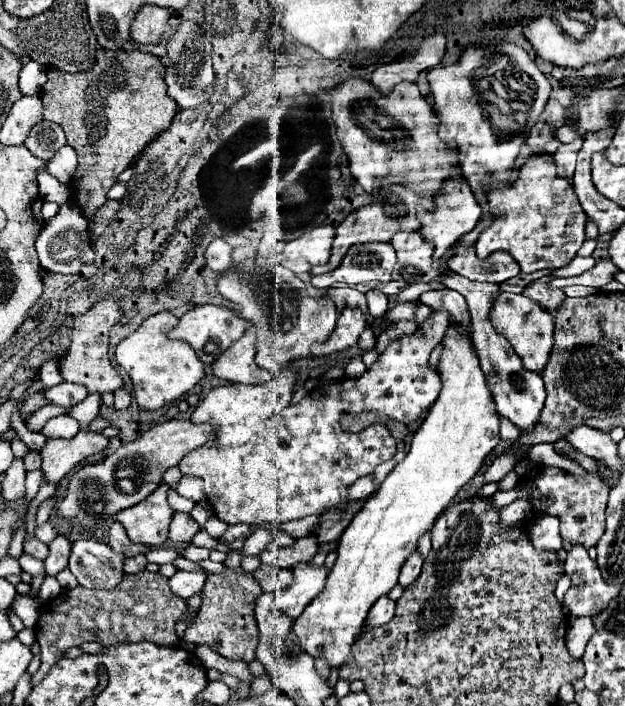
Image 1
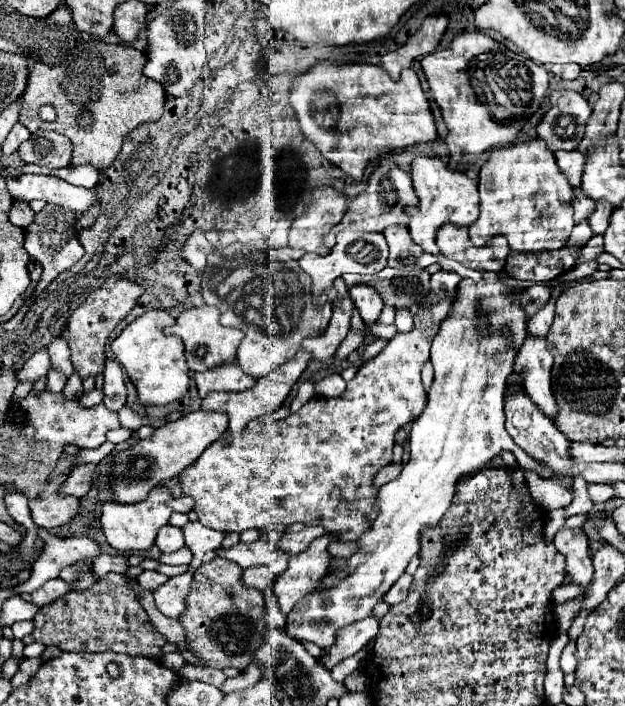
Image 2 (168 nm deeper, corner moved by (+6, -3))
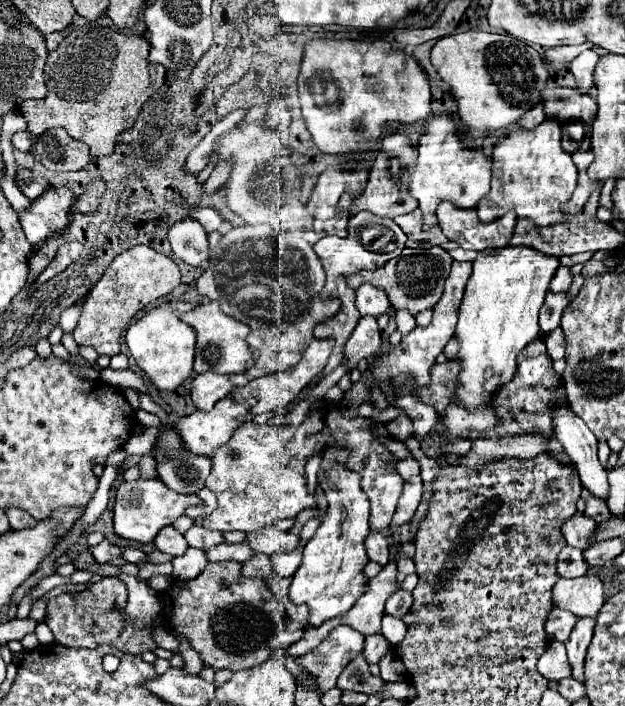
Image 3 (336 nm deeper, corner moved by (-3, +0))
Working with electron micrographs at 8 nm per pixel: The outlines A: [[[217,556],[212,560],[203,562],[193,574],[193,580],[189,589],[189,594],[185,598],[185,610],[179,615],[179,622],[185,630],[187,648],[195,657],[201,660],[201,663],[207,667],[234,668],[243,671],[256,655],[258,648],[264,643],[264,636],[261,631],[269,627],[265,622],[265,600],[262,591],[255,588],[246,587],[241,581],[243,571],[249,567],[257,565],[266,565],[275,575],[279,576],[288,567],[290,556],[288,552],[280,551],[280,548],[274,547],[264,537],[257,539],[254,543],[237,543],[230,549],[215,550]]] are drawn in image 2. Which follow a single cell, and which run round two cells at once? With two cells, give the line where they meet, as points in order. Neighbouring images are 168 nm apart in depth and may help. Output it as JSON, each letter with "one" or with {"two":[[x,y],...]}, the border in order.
{"A":{"two":[[217,556],[236,562],[244,569]]}}

